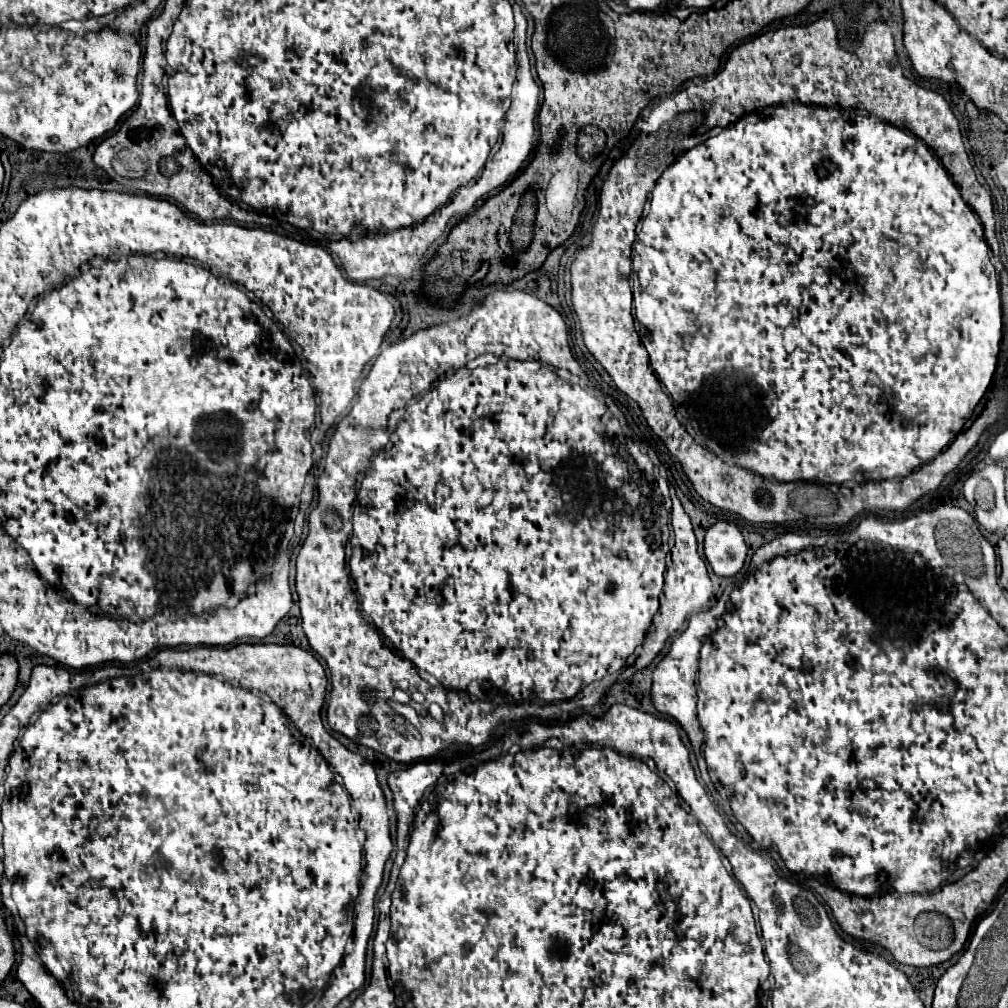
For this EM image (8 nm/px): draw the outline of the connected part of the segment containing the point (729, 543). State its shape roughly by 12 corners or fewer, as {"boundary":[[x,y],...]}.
{"boundary":[[718,521],[704,557],[720,577],[736,575],[746,543],[734,523]]}

